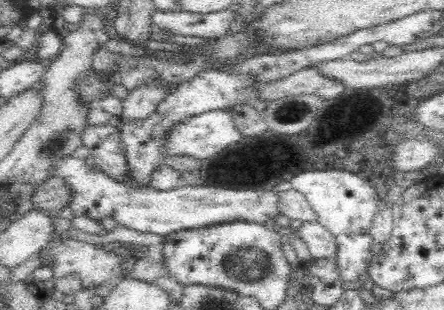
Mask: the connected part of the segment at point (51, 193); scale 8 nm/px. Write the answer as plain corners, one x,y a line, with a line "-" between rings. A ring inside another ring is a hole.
49,177
32,191
33,209
40,209
51,217
57,216
63,208
68,208
72,188
66,180

